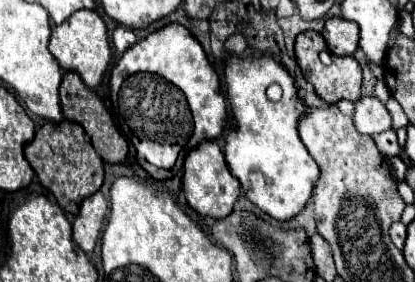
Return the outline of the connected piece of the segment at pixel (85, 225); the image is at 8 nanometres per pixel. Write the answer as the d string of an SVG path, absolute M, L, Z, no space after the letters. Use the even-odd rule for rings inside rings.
M101 192L83 200L79 214L73 220L73 242L87 254L93 252L107 212L107 202Z

